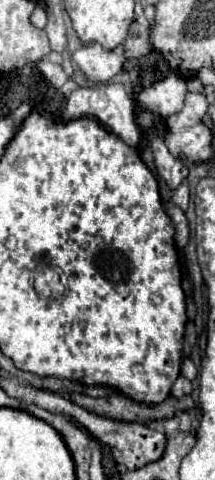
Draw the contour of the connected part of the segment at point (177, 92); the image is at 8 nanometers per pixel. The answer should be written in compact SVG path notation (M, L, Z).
M167 75L165 79L153 83L151 87L143 89L137 95L137 103L143 109L149 109L151 113L167 119L179 109L183 109L183 101L187 95L187 85L179 75Z

